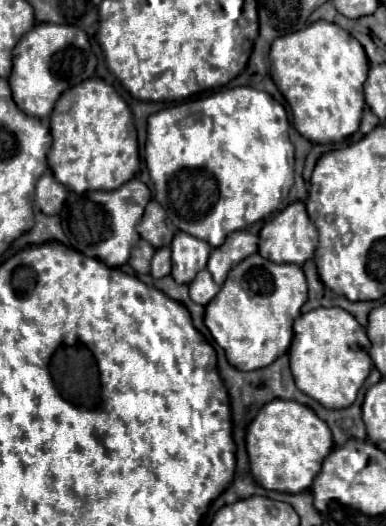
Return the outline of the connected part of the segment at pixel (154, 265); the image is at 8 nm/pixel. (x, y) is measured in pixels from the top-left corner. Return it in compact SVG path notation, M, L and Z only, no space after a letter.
M161 247L155 251L153 261L151 261L151 275L155 279L165 277L171 273L171 249L169 247Z

